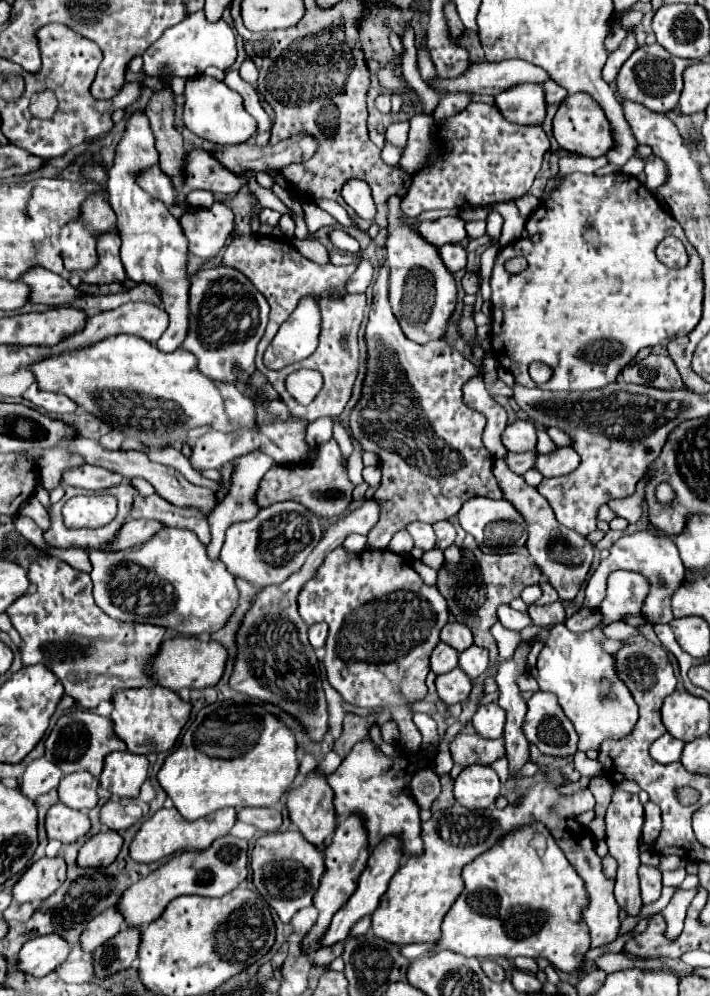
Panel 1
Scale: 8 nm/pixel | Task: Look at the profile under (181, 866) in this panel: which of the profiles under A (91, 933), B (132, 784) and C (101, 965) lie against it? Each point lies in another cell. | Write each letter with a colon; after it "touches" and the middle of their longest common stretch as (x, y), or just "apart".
A: touches (120, 914)
B: apart
C: touches (132, 926)

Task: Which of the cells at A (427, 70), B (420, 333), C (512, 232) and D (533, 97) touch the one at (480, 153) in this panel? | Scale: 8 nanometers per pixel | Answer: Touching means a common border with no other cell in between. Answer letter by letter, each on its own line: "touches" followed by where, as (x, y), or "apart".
A: apart
B: touches (400, 209)
C: touches (503, 201)
D: touches (511, 121)

